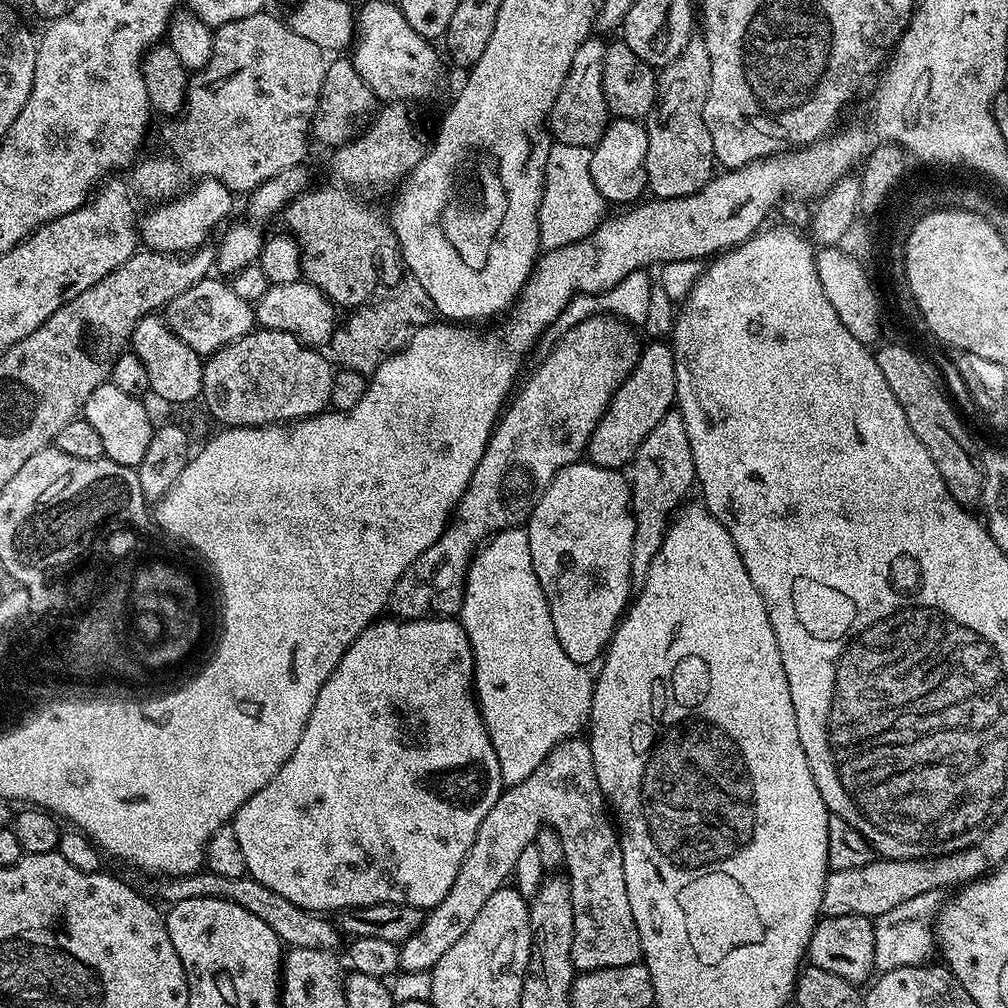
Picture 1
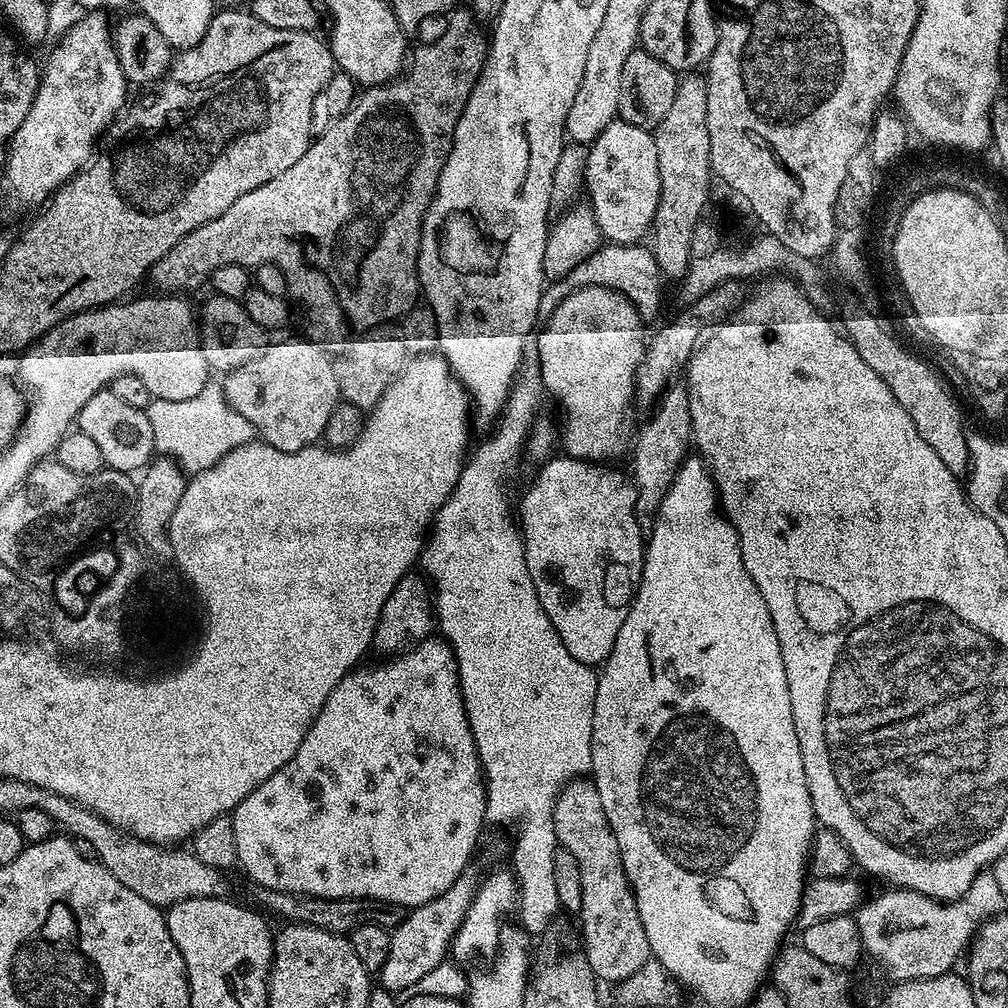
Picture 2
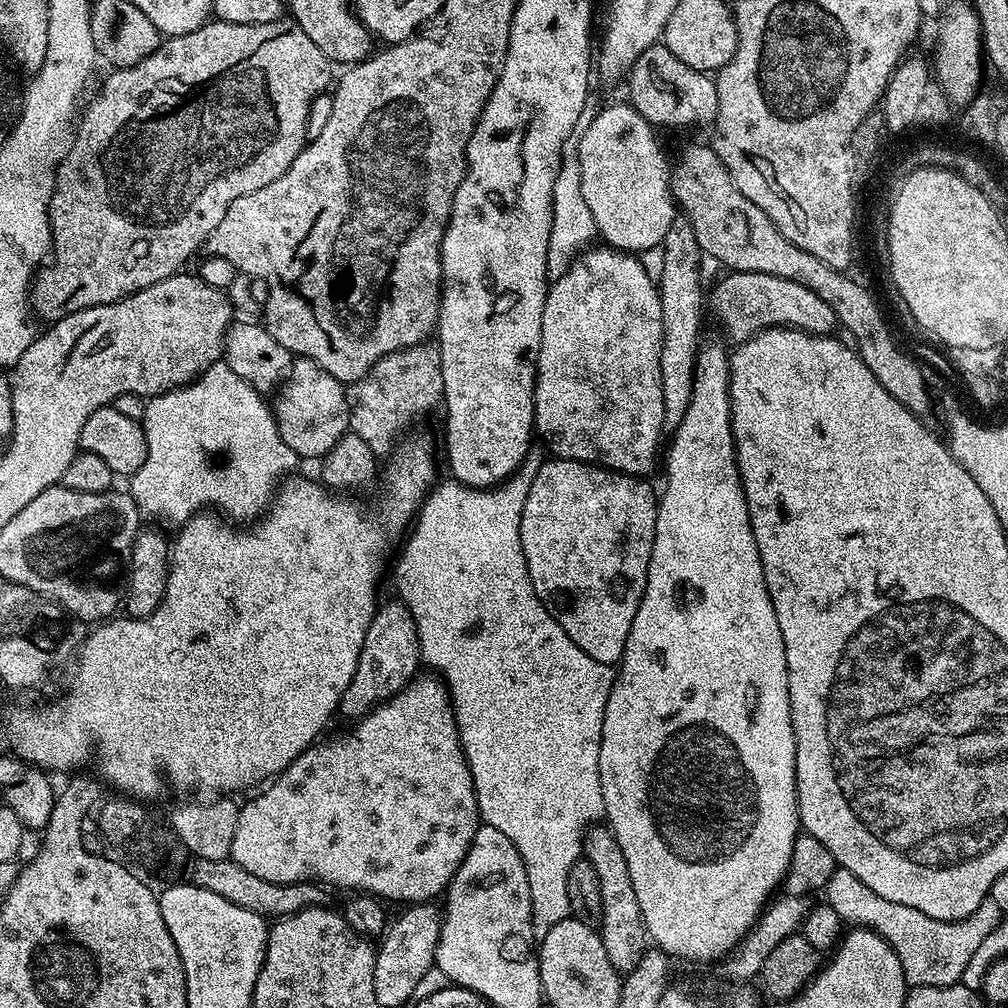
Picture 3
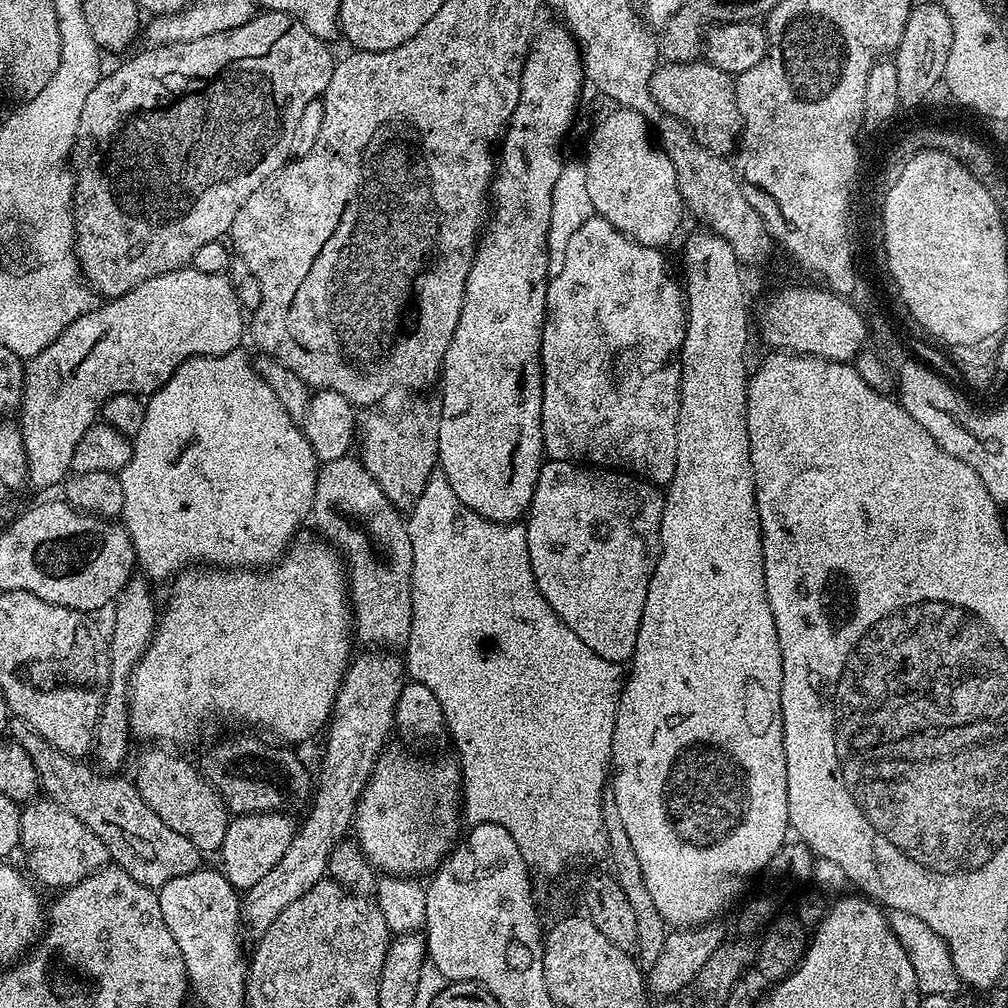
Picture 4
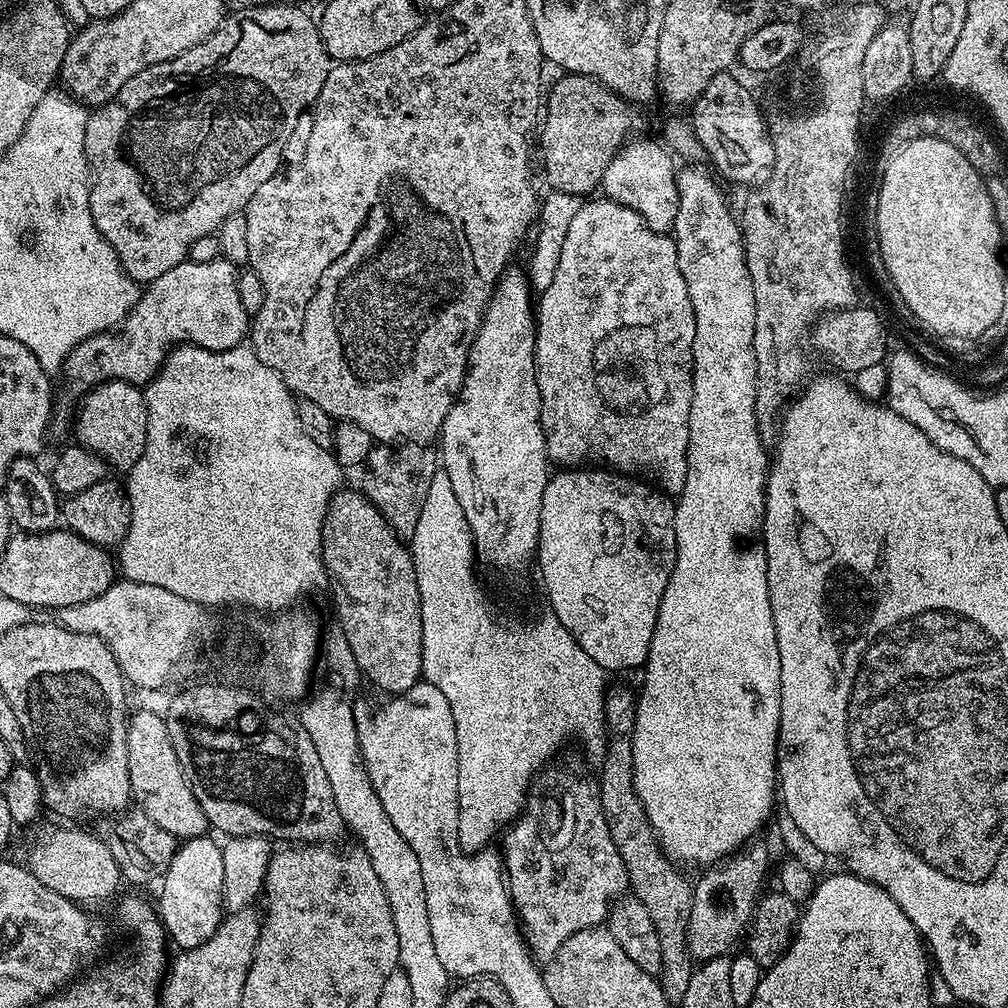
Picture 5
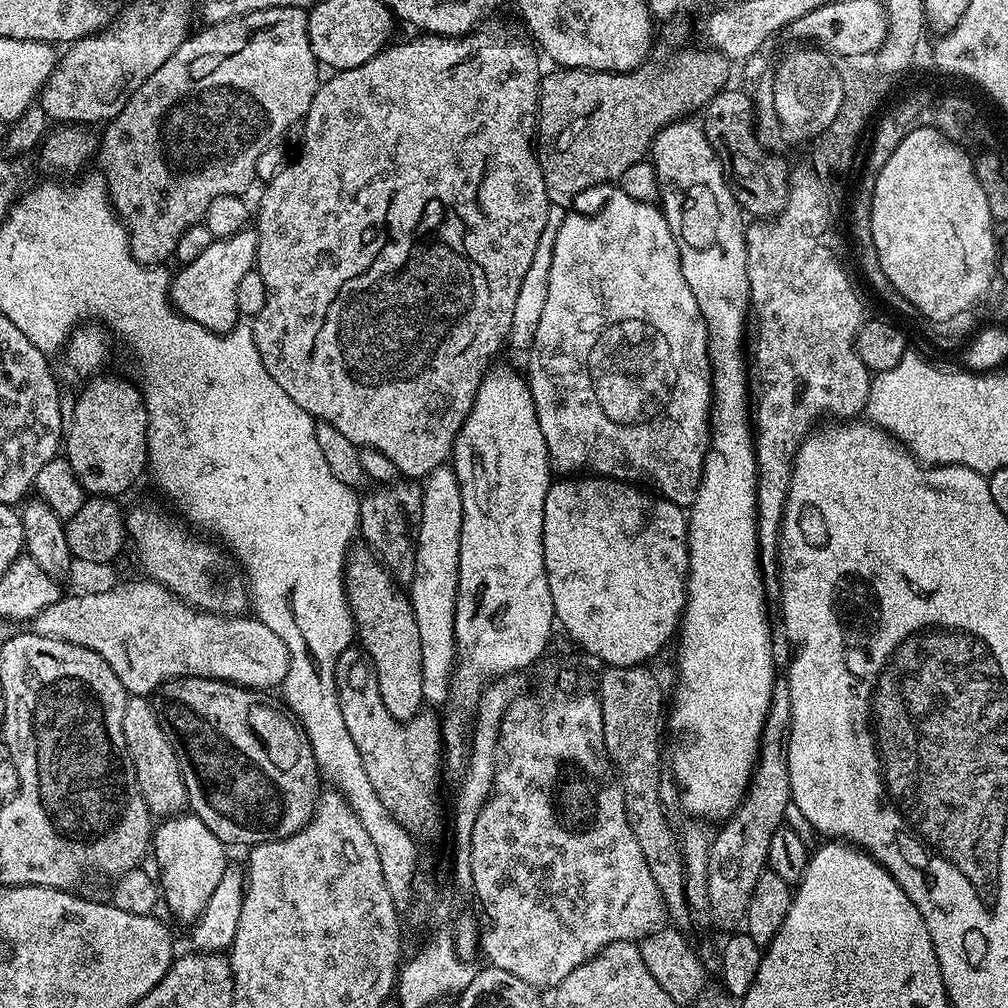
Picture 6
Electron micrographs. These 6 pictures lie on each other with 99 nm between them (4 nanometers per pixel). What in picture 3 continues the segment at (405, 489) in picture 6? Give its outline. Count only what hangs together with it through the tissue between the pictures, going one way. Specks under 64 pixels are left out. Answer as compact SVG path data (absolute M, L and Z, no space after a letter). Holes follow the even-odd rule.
M425 342L391 352L376 365L374 374L363 376L347 389L347 393L350 431L358 434L377 458L387 457L393 451L392 443L419 416L426 415L444 399L439 343Z

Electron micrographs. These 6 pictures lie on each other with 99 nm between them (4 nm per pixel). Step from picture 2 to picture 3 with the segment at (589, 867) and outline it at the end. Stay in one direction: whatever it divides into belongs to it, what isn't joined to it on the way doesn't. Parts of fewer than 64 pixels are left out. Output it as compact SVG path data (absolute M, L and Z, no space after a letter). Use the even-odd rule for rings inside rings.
M600 827L587 829L583 855L594 866L594 874L598 874L598 887L602 890L602 914L598 921L598 931L602 946L606 948L606 958L610 958L617 972L627 974L636 969L646 951L644 915L638 906L638 894L634 894L634 882L630 882L626 858L622 858L622 846L618 846L607 827Z

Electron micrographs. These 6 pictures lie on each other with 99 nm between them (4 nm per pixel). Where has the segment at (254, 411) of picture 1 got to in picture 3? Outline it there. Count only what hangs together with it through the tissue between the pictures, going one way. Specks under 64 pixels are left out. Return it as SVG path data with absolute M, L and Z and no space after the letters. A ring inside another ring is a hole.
M293 359L288 379L275 393L274 415L282 434L282 442L294 450L298 458L315 461L322 458L342 438L348 427L348 393L334 374L326 374L313 360Z

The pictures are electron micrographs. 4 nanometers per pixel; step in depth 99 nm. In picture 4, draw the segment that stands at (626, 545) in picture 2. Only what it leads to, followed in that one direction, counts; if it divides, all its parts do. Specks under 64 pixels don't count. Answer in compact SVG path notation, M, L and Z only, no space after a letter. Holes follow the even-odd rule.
M548 460L541 463L538 482L534 486L532 502L528 505L526 513L526 542L530 554L530 566L534 570L534 578L542 598L550 602L554 614L594 650L602 658L610 662L623 665L631 661L634 654L634 646L638 642L638 626L642 622L642 610L646 606L646 590L650 586L650 578L656 569L656 563L660 557L660 543L662 542L662 510L664 509L664 492L657 485L649 484L647 480L619 470L609 470L599 466L585 466L580 462L571 460Z

